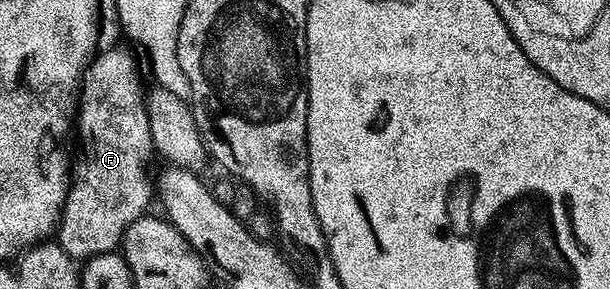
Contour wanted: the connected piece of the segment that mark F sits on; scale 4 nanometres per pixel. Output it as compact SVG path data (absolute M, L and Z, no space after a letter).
M111 48L108 52L100 51L87 65L87 71L84 73L81 81L81 95L77 105L77 136L79 132L79 160L74 161L71 182L67 190L67 198L63 201L63 215L60 216L57 225L57 243L63 247L71 259L76 262L85 262L91 256L114 252L123 243L123 235L129 230L129 226L140 216L148 211L147 208L153 204L153 176L147 173L147 163L153 157L153 138L149 134L149 114L147 113L147 98L143 80L139 77L139 64L135 61L135 56L127 48Z

